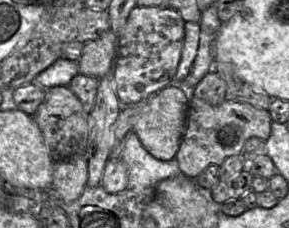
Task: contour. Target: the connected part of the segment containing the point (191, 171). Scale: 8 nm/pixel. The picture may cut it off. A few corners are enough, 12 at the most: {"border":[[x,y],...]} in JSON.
{"border":[[192,96],[175,156],[195,180],[270,135],[268,110]]}

